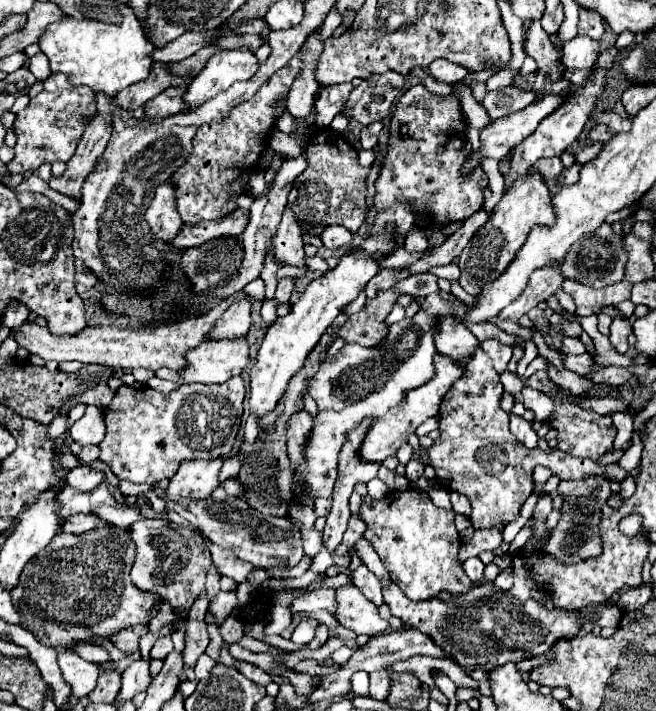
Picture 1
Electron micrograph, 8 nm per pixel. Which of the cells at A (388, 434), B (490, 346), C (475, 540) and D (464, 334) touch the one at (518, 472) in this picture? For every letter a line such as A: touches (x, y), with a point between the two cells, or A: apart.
A: touches (450, 387)
B: touches (491, 360)
C: touches (488, 527)
D: touches (472, 355)

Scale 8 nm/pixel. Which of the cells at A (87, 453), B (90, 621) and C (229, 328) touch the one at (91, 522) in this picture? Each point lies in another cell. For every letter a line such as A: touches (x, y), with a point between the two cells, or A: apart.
A: apart
B: touches (83, 532)
C: apart

